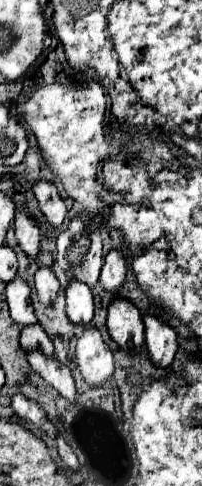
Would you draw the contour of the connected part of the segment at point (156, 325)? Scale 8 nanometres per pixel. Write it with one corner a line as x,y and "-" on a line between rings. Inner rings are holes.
147,313
143,321
145,321
145,345
153,363
161,367
171,365
173,355
177,351
177,333
155,315

